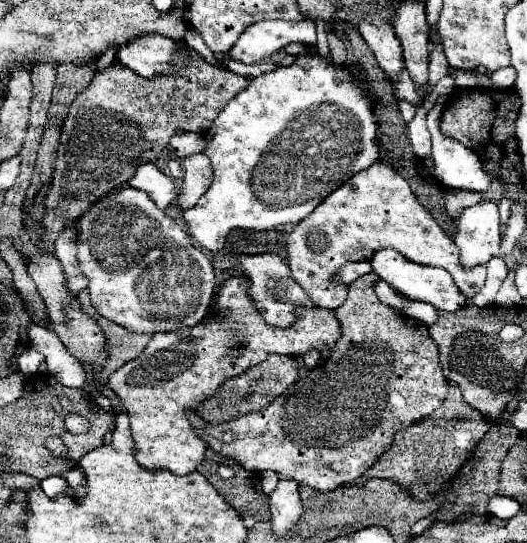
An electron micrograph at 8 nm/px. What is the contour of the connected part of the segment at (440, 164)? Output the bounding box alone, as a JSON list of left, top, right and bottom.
[425,95,493,191]

